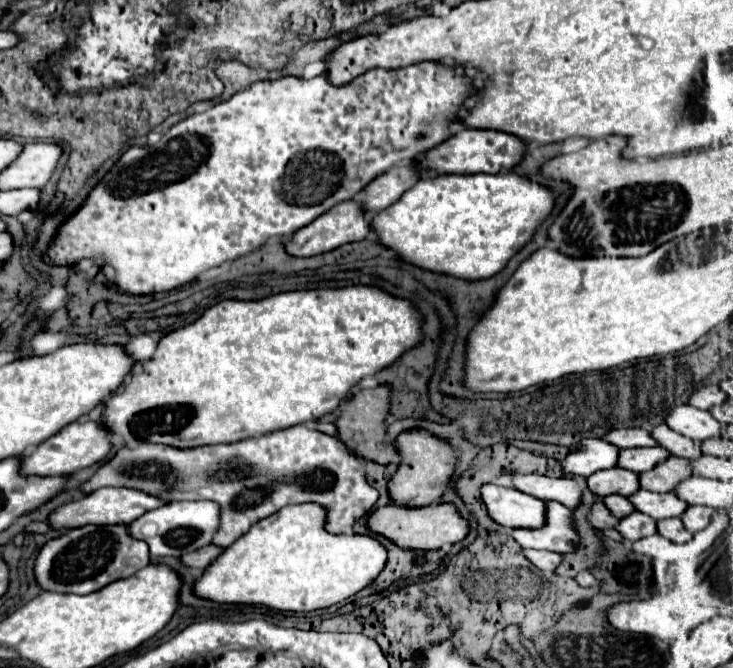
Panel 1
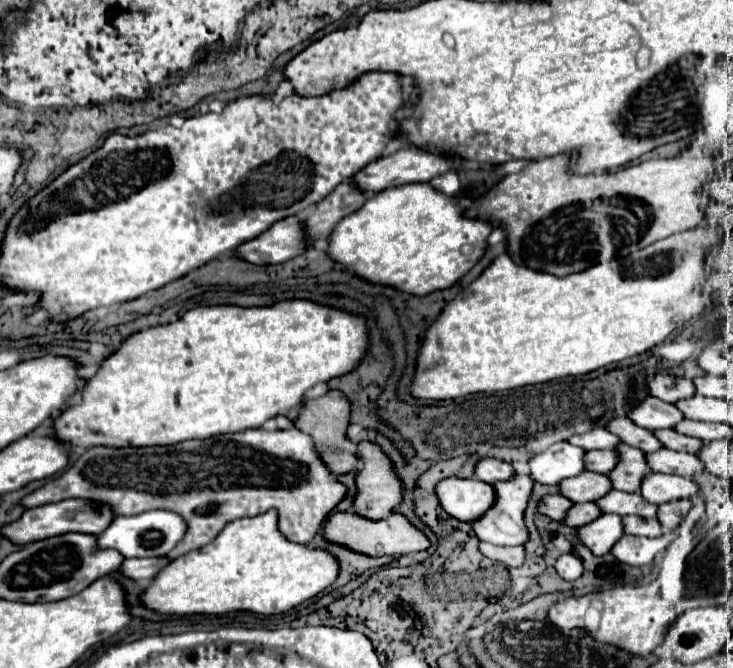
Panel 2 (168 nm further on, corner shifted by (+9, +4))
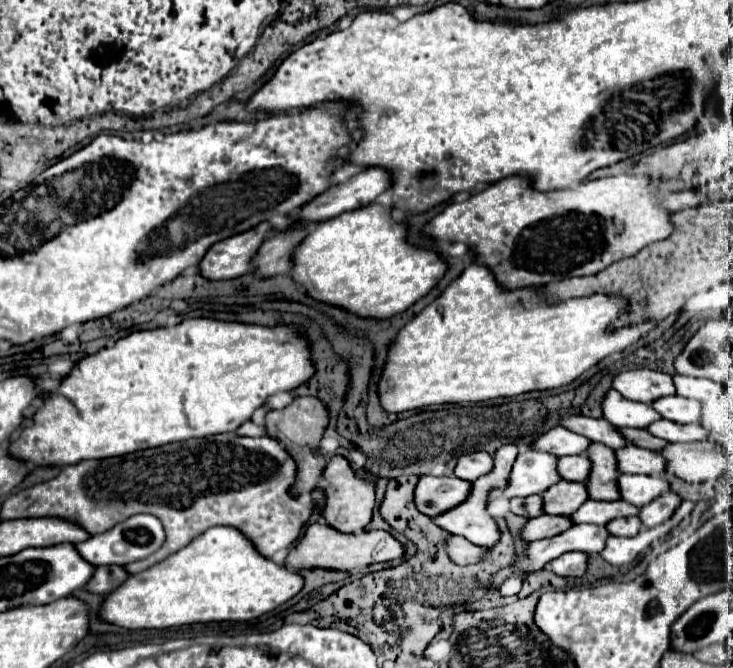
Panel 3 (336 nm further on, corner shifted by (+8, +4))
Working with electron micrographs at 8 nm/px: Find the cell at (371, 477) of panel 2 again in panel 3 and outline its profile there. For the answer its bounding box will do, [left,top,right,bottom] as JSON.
[322,456,376,532]

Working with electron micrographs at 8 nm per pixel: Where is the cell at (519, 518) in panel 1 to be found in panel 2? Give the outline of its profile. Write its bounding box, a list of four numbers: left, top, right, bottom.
[435,478,493,522]

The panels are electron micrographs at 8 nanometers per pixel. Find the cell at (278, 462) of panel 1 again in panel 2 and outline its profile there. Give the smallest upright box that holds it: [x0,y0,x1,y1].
[19,428,347,560]

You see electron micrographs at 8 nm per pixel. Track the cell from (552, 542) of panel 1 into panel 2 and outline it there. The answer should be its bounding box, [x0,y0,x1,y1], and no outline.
[471,472,533,546]

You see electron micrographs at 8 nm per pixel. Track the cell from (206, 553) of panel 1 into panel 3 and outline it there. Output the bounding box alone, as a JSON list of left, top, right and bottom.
[86,566,128,594]

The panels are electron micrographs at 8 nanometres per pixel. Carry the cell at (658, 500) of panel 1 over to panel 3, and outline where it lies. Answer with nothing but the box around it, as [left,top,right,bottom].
[570,500,638,524]

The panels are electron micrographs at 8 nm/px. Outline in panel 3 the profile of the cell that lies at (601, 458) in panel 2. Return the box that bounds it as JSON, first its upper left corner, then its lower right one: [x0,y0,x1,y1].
[558,454,590,482]

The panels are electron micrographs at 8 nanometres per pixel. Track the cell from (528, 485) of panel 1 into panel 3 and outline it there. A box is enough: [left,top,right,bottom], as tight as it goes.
[454,452,494,482]

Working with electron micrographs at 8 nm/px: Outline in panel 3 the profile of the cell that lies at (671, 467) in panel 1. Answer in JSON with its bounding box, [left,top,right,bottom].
[588,442,618,500]

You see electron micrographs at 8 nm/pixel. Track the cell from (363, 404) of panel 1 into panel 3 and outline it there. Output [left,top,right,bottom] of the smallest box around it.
[266,398,330,494]

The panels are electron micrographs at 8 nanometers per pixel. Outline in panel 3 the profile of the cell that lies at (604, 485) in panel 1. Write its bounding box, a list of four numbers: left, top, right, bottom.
[544,482,590,514]

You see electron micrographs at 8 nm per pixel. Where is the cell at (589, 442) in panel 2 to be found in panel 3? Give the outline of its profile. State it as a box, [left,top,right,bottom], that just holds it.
[532,426,592,458]

